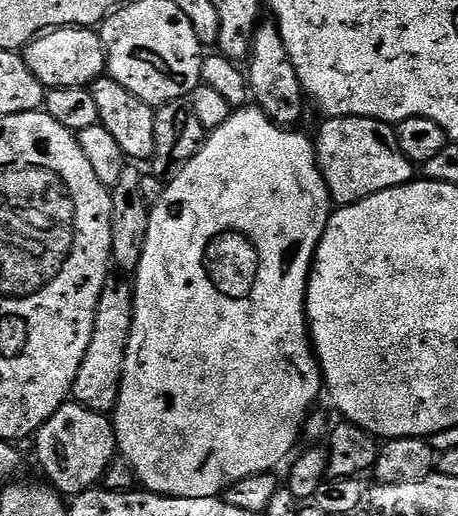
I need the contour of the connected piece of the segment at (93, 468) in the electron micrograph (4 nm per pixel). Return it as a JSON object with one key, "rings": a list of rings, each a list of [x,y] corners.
{"rings":[[[69,400],[59,406],[34,435],[36,458],[44,469],[49,483],[64,496],[75,496],[101,481],[110,459],[117,457],[116,429],[108,414],[99,414],[90,408]]]}

